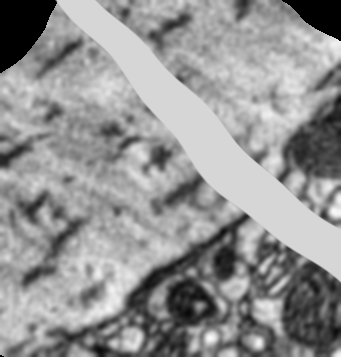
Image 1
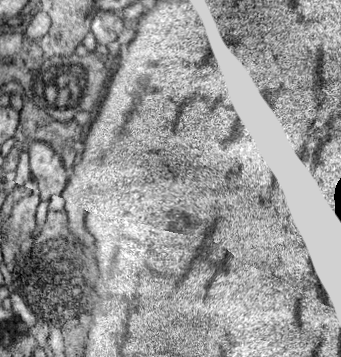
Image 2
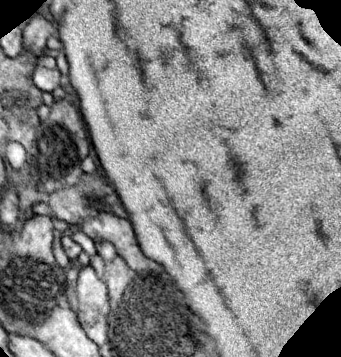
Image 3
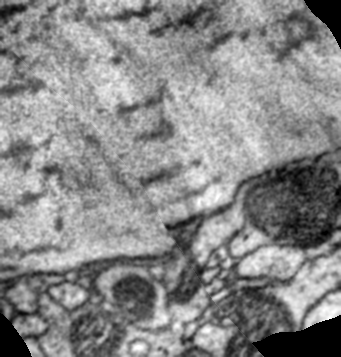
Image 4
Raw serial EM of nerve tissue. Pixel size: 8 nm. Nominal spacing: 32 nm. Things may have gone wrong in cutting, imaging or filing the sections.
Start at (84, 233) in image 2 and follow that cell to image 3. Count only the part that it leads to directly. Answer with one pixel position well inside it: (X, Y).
(123, 234)

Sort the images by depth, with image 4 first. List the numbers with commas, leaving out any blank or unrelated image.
4, 1, 3, 2

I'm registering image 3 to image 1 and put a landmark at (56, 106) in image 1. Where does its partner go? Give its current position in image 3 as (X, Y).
(283, 126)

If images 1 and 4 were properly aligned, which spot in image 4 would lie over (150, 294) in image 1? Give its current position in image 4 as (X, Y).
(106, 272)

